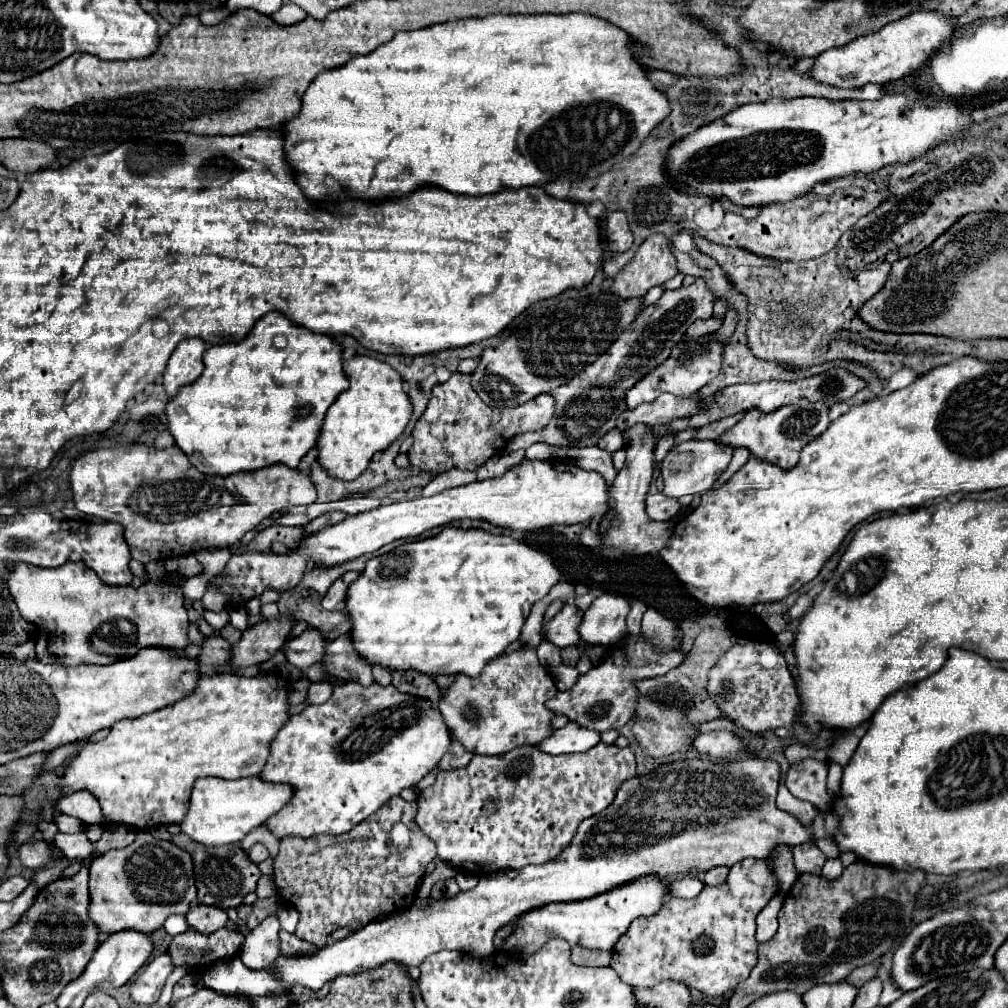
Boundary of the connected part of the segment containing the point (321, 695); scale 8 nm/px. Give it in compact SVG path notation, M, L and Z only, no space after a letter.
M318 681L318 683L312 683L308 687L308 695L306 695L306 701L308 705L320 705L320 703L326 703L332 695L332 685L328 681Z

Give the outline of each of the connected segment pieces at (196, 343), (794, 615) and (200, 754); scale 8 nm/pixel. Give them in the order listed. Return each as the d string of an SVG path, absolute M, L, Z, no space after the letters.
M184 339L178 343L164 371L164 389L168 397L174 397L180 387L194 383L202 375L202 353L206 349L208 343L202 339Z
M800 595L800 597L796 599L796 603L790 607L788 617L790 617L790 619L800 619L800 615L804 615L804 613L808 611L810 603L812 603L812 599L810 599L808 595Z
M236 673L200 677L196 691L186 695L186 699L180 699L160 711L142 715L140 719L118 721L106 739L84 743L60 779L60 795L72 795L84 789L90 791L100 803L100 825L104 827L116 823L148 831L166 823L182 823L184 815L188 813L192 785L198 777L240 779L260 775L268 759L270 741L288 719L286 687L282 683L282 679L266 673L256 677L244 677Z

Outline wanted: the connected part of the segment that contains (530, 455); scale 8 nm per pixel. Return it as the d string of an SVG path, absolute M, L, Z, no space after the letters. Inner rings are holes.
M532 445L526 449L524 459L550 459L556 453L556 447L548 447L548 445Z

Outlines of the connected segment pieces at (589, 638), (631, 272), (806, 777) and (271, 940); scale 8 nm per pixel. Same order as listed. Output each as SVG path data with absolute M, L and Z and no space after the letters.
M600 595L582 613L578 627L580 641L590 645L614 645L626 635L626 615L630 607L618 595Z
M650 235L628 261L622 271L612 277L608 293L620 299L644 297L652 287L666 283L676 275L676 259L670 251L670 243L662 235Z
M806 759L790 767L786 775L786 787L794 797L806 799L818 809L830 809L832 797L826 791L826 773L828 773L826 761Z
M268 915L258 927L248 931L244 937L240 959L246 967L252 969L268 969L274 959L280 955L280 939L278 939L280 923L276 915Z

